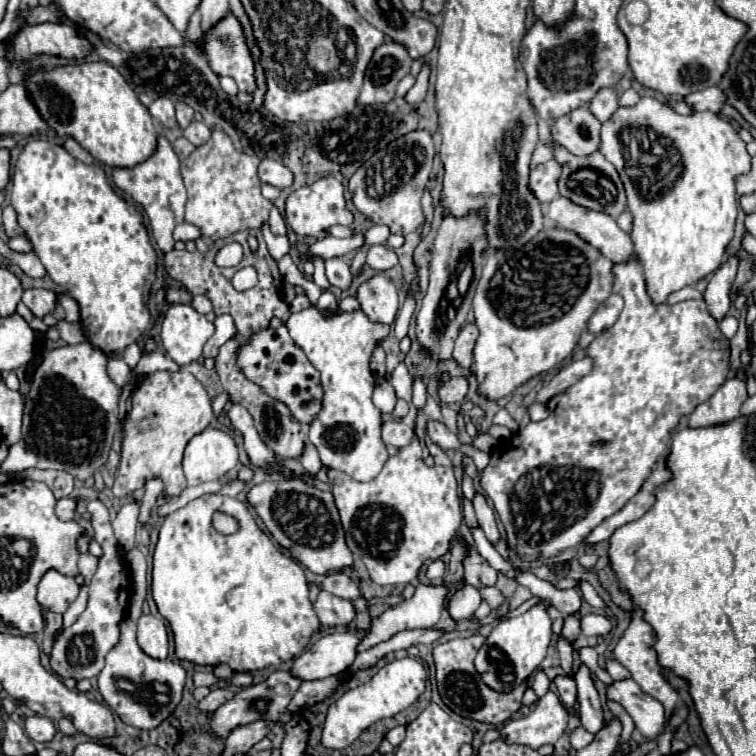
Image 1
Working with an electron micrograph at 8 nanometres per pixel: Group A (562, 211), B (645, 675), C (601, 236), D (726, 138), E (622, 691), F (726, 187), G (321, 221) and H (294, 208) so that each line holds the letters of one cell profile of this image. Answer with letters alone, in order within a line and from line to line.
A C
B
D F
E
G H

